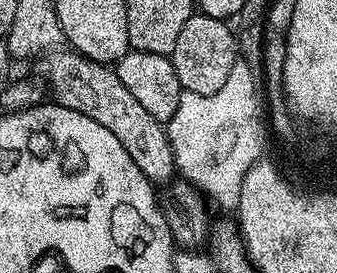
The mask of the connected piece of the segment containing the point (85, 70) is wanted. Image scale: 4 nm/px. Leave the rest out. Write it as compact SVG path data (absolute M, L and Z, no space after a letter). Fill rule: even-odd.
M52 50L40 55L37 60L40 72L38 75L41 77L42 83L49 89L50 95L51 92L55 95L52 96L54 103L65 106L69 110L77 110L77 114L85 114L85 118L93 118L93 122L101 122L101 126L105 126L105 130L111 131L117 138L117 142L121 142L121 146L125 146L125 150L129 150L129 158L133 158L133 162L137 162L141 174L145 174L147 180L156 186L162 186L163 183L166 185L172 179L170 176L173 174L175 176L177 172L174 152L167 140L166 127L160 121L155 120L153 114L146 112L141 107L141 102L137 102L137 98L133 98L133 94L129 94L129 90L125 90L125 85L121 83L121 78L117 78L114 67L99 64L96 60L85 58L80 52L74 50L63 51Z

